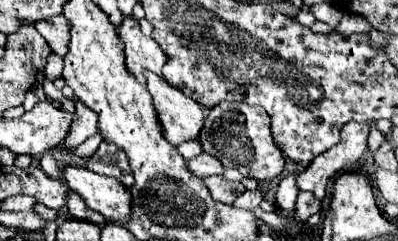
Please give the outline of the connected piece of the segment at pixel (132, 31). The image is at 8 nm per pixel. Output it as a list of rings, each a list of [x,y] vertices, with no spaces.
[[[124,16],[116,32],[126,44],[126,68],[138,82],[144,82],[146,70],[162,76],[162,66],[168,58],[152,38],[140,32],[140,24],[134,16]]]

